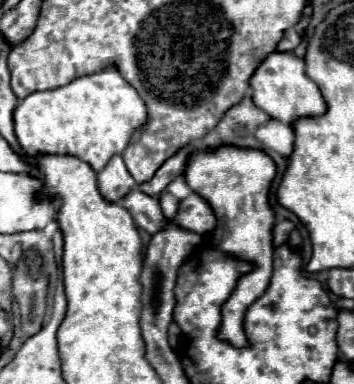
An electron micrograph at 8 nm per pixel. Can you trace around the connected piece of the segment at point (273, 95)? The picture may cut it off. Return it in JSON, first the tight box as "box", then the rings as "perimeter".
{"box":[252,52,328,126],"perimeter":[[[272,52],[260,68],[254,72],[252,80],[252,100],[254,104],[264,110],[270,118],[276,118],[284,122],[286,126],[294,126],[300,118],[312,118],[312,116],[322,116],[328,110],[328,104],[324,96],[320,94],[318,86],[306,76],[304,60],[290,54],[290,52]]]}

